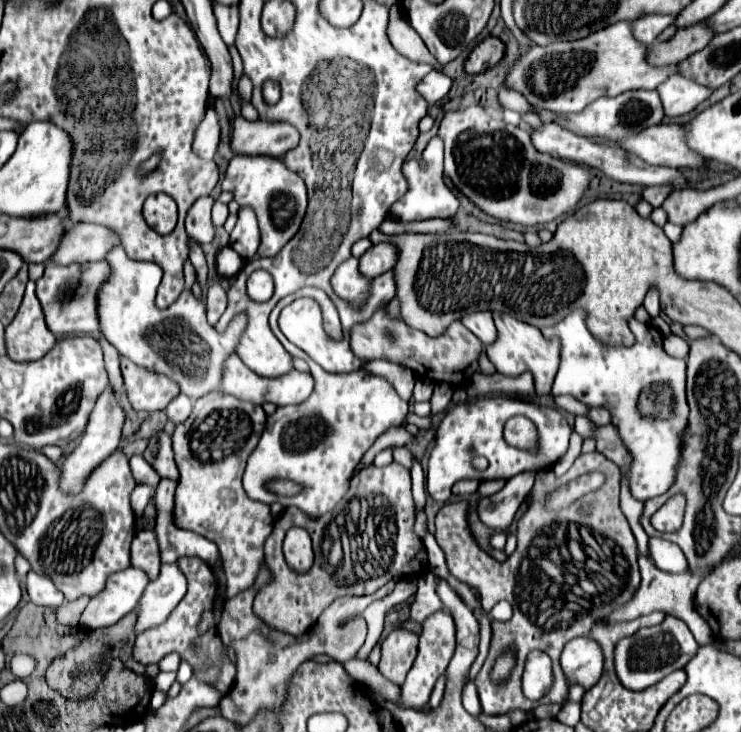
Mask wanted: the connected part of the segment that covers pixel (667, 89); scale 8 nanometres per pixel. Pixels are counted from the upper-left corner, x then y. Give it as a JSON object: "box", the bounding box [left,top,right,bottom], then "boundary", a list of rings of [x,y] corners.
{"box":[657,77,713,117],"boundary":[[[669,77],[665,83],[661,83],[661,87],[657,87],[657,91],[661,95],[667,117],[691,113],[713,93],[711,89],[697,85],[687,77]]]}

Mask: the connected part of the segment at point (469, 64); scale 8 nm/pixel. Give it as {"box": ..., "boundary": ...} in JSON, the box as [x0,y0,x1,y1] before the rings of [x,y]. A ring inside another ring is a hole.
{"box":[465,37,505,73],"boundary":[[[487,37],[473,49],[469,59],[465,61],[465,71],[483,73],[495,67],[503,57],[505,57],[505,43],[499,37]]]}

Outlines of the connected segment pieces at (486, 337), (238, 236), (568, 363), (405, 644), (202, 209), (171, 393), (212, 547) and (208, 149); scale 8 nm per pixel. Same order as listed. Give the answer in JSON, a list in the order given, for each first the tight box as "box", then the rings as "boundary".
[{"box":[461,311,497,345],"boundary":[[[475,311],[475,313],[469,313],[469,315],[465,315],[461,319],[461,323],[473,335],[477,335],[483,345],[491,345],[497,339],[497,331],[495,331],[495,325],[493,325],[493,319],[491,319],[491,311]]]},{"box":[229,207,261,261],"boundary":[[[241,207],[237,225],[231,231],[229,247],[235,249],[241,257],[245,257],[245,261],[249,261],[251,257],[257,255],[259,243],[261,243],[261,231],[259,231],[255,213],[249,207]]]},{"box":[541,309,689,501],"boundary":[[[577,309],[569,311],[553,327],[541,329],[545,337],[561,339],[561,365],[555,375],[553,395],[573,395],[591,407],[601,405],[613,413],[613,425],[633,455],[629,471],[631,493],[635,499],[647,501],[671,487],[681,455],[681,435],[689,415],[685,401],[685,361],[667,355],[661,341],[651,335],[651,327],[635,317],[629,319],[629,327],[637,339],[633,347],[601,343],[587,329],[585,321],[585,309]]]},{"box":[381,627,419,675],"boundary":[[[399,627],[381,639],[381,655],[385,661],[395,661],[395,675],[407,675],[417,657],[417,645],[419,633]]]},{"box":[185,197,215,245],"boundary":[[[201,197],[193,203],[193,207],[187,213],[187,221],[185,221],[187,233],[201,245],[211,243],[215,239],[215,227],[211,221],[211,205],[213,205],[211,197]]]},{"box":[121,357,179,411],"boundary":[[[121,357],[121,371],[125,379],[125,393],[135,411],[163,411],[167,403],[179,393],[177,383],[163,375],[155,375],[143,367],[137,367],[125,357]]]},{"box":[155,479,219,565],"boundary":[[[161,479],[155,493],[155,505],[157,505],[155,531],[161,549],[161,561],[173,563],[179,557],[199,557],[209,565],[215,563],[215,559],[219,557],[219,549],[213,541],[191,531],[181,531],[179,527],[173,525],[173,507],[175,507],[173,495],[175,495],[175,483],[169,479]]]},{"box":[193,107,221,159],"boundary":[[[209,107],[203,123],[197,129],[197,135],[193,141],[193,151],[203,159],[213,159],[217,153],[217,147],[219,147],[219,135],[221,135],[221,127],[219,127],[217,111],[213,107]]]}]

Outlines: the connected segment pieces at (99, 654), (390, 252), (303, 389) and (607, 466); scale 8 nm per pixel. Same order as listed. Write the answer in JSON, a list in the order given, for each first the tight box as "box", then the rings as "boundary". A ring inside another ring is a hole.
[{"box":[47,613,153,699],"boundary":[[[129,613],[125,615],[119,623],[111,625],[111,627],[103,627],[103,629],[95,629],[91,631],[83,643],[77,647],[77,649],[71,649],[67,651],[65,655],[53,659],[51,667],[47,669],[47,683],[51,689],[59,691],[61,695],[69,697],[69,699],[81,699],[81,697],[87,697],[89,693],[95,691],[97,683],[103,679],[107,667],[109,667],[109,661],[113,657],[119,657],[125,667],[129,667],[131,671],[139,673],[139,675],[147,675],[147,677],[153,677],[149,673],[149,669],[141,663],[135,661],[133,657],[133,643],[135,643],[135,621],[137,621],[137,613]]]},{"box":[359,243,399,277],"boundary":[[[377,243],[373,245],[361,259],[359,259],[359,267],[361,273],[367,277],[377,277],[389,269],[395,267],[399,259],[399,251],[397,245],[391,243]]]},{"box":[221,353,313,405],"boundary":[[[233,353],[227,363],[225,363],[225,377],[223,377],[223,383],[221,383],[221,391],[229,393],[229,395],[235,395],[237,399],[243,399],[243,401],[251,401],[251,403],[275,403],[275,405],[291,405],[291,403],[303,403],[311,393],[313,393],[313,377],[311,373],[301,373],[297,369],[281,375],[281,377],[275,377],[275,379],[267,379],[267,377],[261,377],[257,373],[253,373],[249,367],[245,367],[239,357]]]},{"box":[437,451,641,715],"boundary":[[[599,451],[579,455],[575,465],[563,477],[555,477],[551,469],[539,471],[535,485],[531,489],[529,507],[523,513],[523,519],[519,519],[517,549],[505,563],[495,561],[477,545],[467,521],[469,501],[447,503],[443,507],[441,527],[437,529],[437,543],[445,551],[449,571],[459,581],[467,583],[471,589],[479,593],[485,611],[491,611],[491,607],[501,599],[513,605],[513,617],[509,621],[505,623],[493,621],[493,641],[491,641],[489,657],[485,659],[485,665],[475,677],[483,713],[501,715],[501,712],[508,712],[509,709],[521,709],[531,713],[541,703],[559,703],[559,705],[565,703],[569,693],[569,681],[561,671],[561,663],[559,663],[565,643],[575,637],[587,637],[591,633],[593,623],[599,623],[599,627],[603,623],[603,639],[607,637],[607,641],[621,641],[623,637],[637,631],[637,629],[629,631],[625,623],[609,623],[609,615],[617,607],[625,605],[641,583],[635,537],[631,533],[625,515],[619,509],[619,477],[621,477],[619,467]],[[593,469],[601,469],[607,475],[607,483],[599,491],[589,493],[571,509],[561,513],[547,513],[543,509],[543,499],[547,491]],[[585,503],[589,503],[589,513],[581,515],[581,507]],[[571,523],[585,527],[585,531],[591,533],[593,537],[591,545],[585,545],[583,541],[569,541],[569,537],[565,537],[567,527]],[[559,531],[563,533],[563,537],[557,535]],[[589,551],[595,553],[599,565],[603,567],[599,577],[585,571],[585,561],[589,559]],[[593,581],[597,581],[597,587]],[[505,647],[515,649],[517,667],[513,669],[513,675],[509,675],[505,683],[495,685],[491,679],[491,669],[497,655],[501,655]],[[533,649],[547,649],[547,655],[553,661],[553,675],[555,675],[553,689],[549,691],[549,695],[545,695],[539,701],[529,701],[522,691],[522,675],[527,653]]]}]

